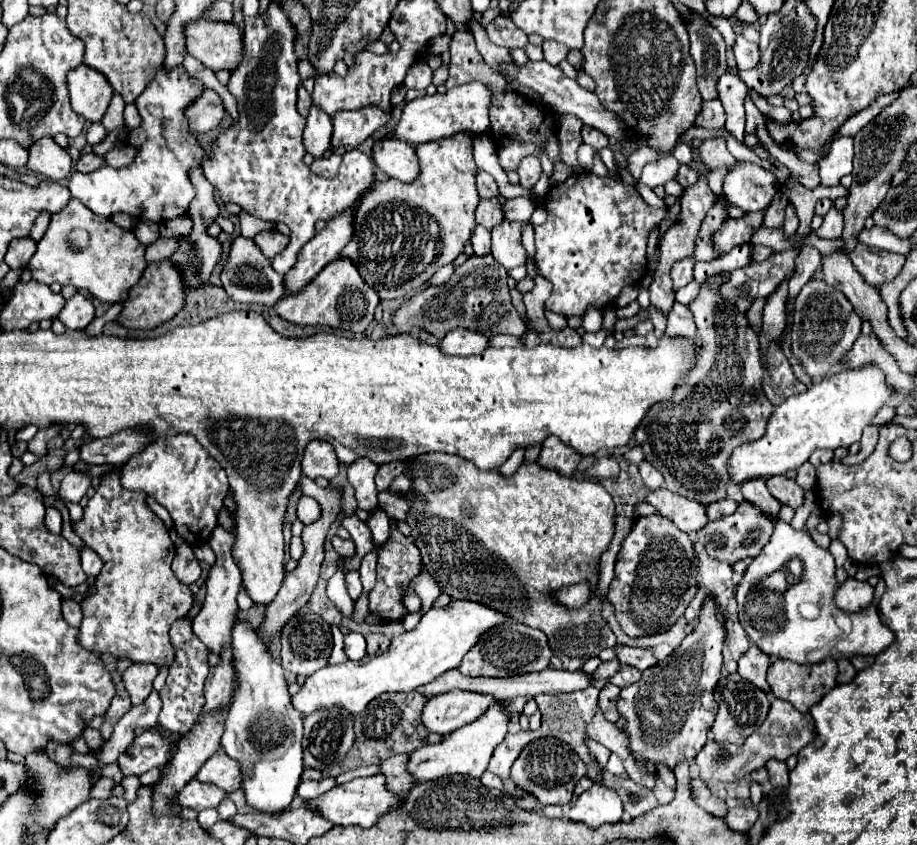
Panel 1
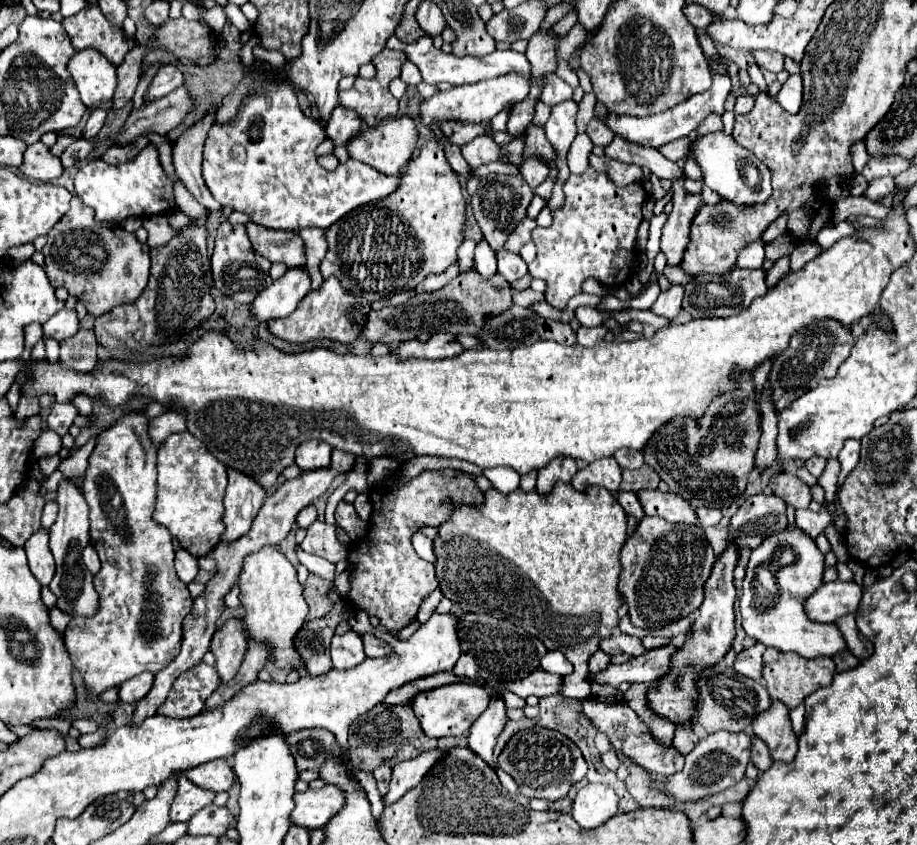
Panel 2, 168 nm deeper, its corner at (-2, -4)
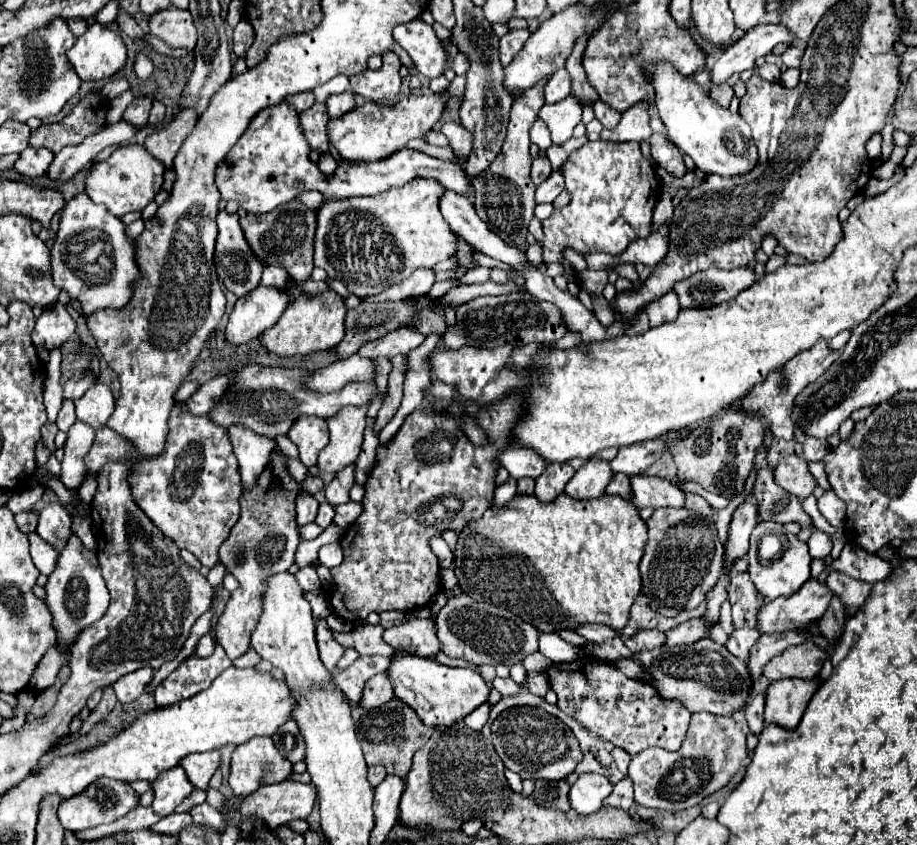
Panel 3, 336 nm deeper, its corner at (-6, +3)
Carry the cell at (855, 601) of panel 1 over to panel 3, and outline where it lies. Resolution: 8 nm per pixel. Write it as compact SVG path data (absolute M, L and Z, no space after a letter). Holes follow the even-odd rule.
M808 579L800 591L786 599L766 603L758 613L758 629L764 633L792 631L824 617L834 593L818 579Z

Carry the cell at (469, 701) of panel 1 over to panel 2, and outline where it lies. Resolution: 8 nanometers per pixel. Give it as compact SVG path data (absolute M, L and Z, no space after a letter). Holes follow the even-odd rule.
M454 682L450 686L426 690L424 694L416 694L410 702L416 718L420 720L420 726L426 736L430 738L442 738L442 736L466 736L472 722L486 710L490 702L490 696L486 690L472 682Z

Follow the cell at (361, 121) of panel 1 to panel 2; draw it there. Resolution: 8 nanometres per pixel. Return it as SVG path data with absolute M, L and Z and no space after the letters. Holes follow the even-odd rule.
M336 106L334 114L330 116L330 122L326 126L326 134L334 142L334 146L342 146L350 138L354 138L360 128L362 128L362 120L358 118L358 114L354 114L354 110Z

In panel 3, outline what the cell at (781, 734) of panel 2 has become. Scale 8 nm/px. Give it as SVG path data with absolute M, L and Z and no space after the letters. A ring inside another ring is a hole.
M782 679L770 683L766 689L766 723L794 731L804 715L808 701L818 687L818 679L806 683L802 679Z

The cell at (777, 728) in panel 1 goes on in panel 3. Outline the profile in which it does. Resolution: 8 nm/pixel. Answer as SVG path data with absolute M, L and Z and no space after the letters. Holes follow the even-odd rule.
M706 713L692 715L688 737L680 751L670 753L650 747L632 757L628 777L634 783L634 799L644 807L664 809L670 813L698 805L734 777L734 773L740 769L740 761L746 755L746 733L734 719L722 719Z

